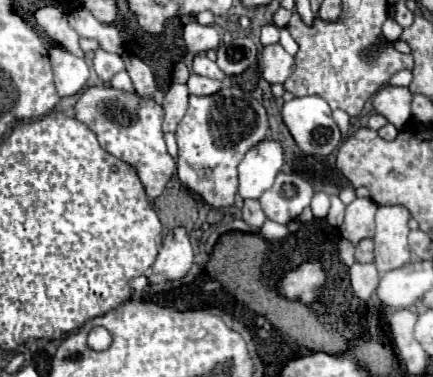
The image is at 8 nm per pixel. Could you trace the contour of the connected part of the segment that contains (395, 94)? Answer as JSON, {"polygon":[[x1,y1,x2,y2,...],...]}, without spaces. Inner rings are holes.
{"polygon":[[384,86,372,96,372,106,378,114,386,116,398,130,404,130,410,124,410,100,412,94,408,88]]}

